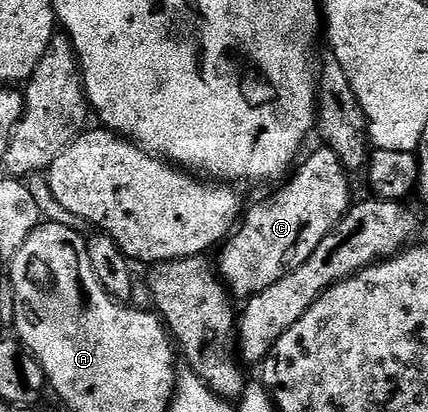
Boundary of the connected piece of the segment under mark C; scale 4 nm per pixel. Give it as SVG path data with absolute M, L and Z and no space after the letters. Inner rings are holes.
M319 145L305 159L294 168L293 174L272 199L246 208L241 222L218 252L217 270L236 300L246 301L261 293L261 289L269 289L269 285L281 281L283 275L293 273L293 269L301 269L301 265L313 257L313 249L329 237L331 230L353 206L348 168L331 147Z

